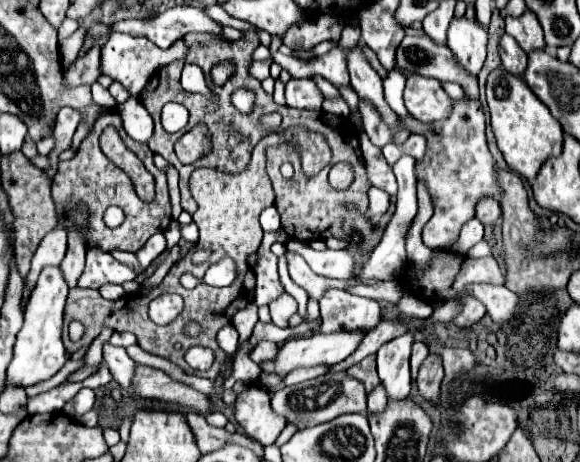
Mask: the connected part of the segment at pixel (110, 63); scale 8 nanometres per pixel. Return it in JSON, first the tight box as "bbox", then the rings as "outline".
{"bbox":[101,34,161,96],"outline":[[[111,34],[101,52],[103,74],[121,82],[139,96],[153,72],[161,66],[161,50],[145,36]]]}

